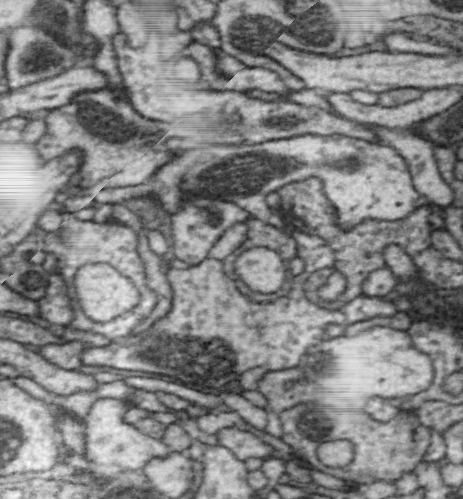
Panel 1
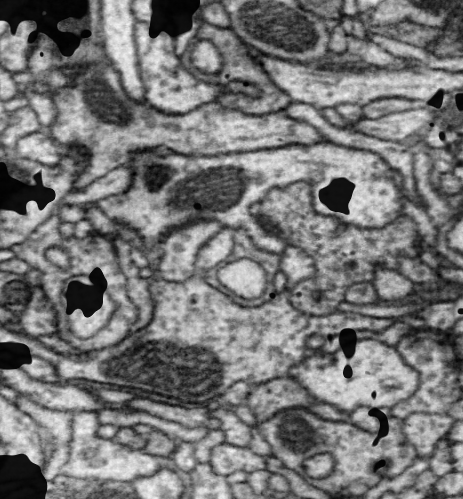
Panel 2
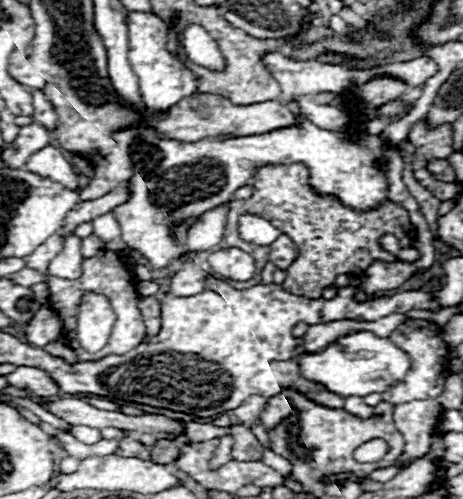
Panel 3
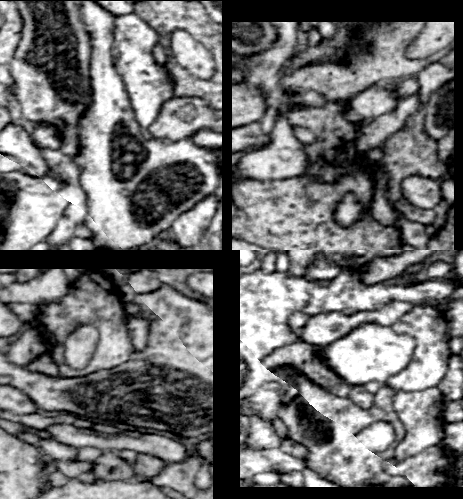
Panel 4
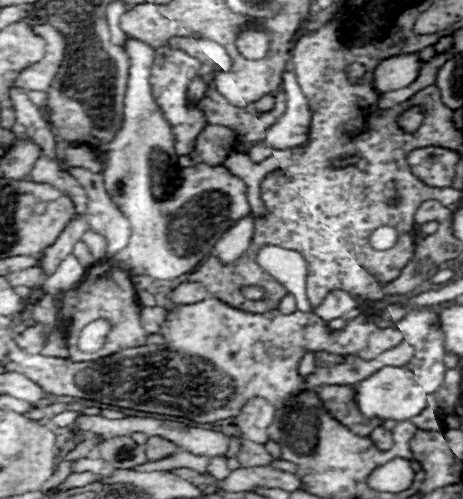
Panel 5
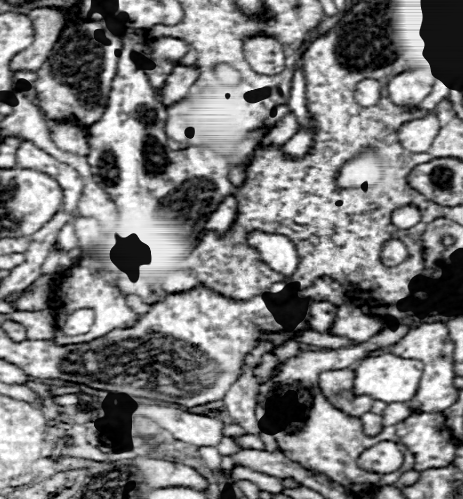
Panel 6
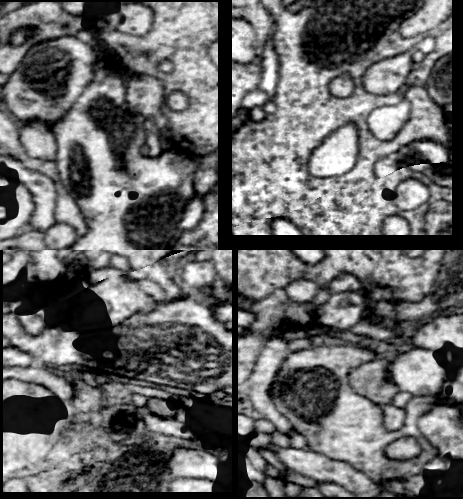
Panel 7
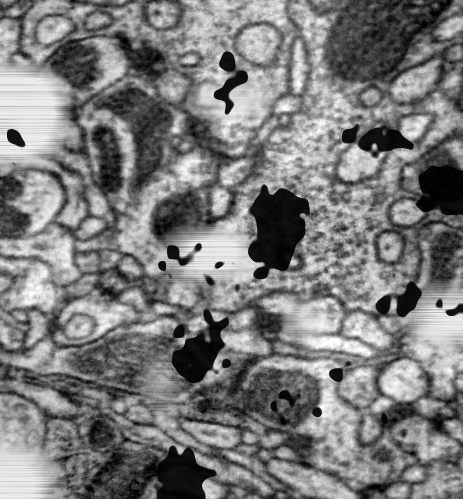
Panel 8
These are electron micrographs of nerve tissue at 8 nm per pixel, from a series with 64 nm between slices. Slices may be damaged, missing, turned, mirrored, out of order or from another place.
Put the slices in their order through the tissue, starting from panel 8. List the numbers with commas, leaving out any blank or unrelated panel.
8, 7, 6, 5, 4, 3, 2, 1

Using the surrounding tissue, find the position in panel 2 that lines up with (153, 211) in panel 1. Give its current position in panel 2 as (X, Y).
(137, 223)

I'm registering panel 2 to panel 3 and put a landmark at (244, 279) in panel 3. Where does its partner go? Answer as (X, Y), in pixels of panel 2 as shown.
(254, 292)

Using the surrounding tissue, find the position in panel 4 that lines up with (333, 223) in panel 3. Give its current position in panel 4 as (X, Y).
(318, 246)

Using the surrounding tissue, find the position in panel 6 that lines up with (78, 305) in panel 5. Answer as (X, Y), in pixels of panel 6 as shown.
(67, 289)

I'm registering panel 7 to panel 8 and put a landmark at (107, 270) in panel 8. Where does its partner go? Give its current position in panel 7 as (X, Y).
(93, 268)

